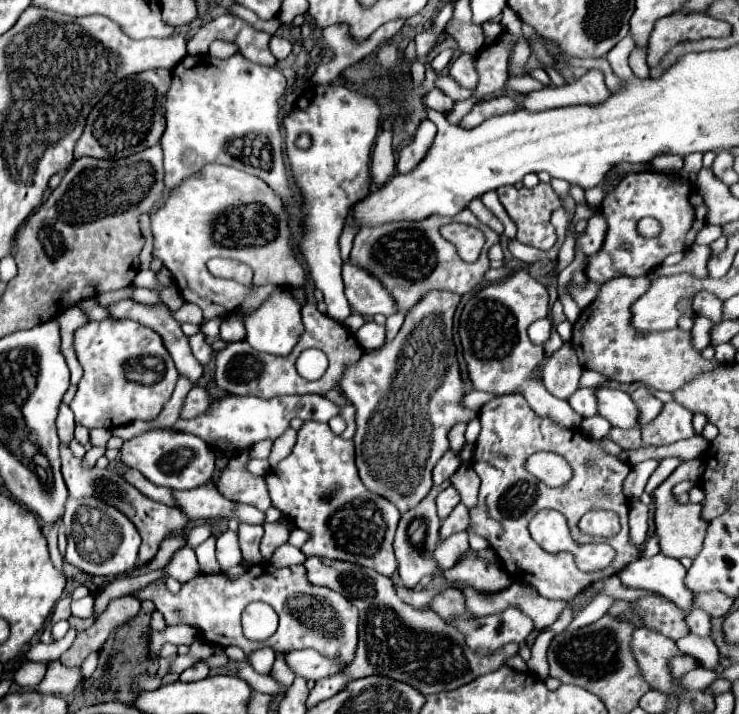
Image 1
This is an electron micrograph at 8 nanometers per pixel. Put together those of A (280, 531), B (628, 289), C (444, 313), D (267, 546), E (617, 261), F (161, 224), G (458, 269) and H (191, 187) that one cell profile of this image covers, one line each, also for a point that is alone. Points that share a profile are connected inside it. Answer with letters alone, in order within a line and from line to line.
A D
B
C
E
F H
G

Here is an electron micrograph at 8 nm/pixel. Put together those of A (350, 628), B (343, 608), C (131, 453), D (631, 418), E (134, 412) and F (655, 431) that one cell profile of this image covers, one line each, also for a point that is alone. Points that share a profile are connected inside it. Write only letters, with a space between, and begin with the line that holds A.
A B
C
D
E
F

